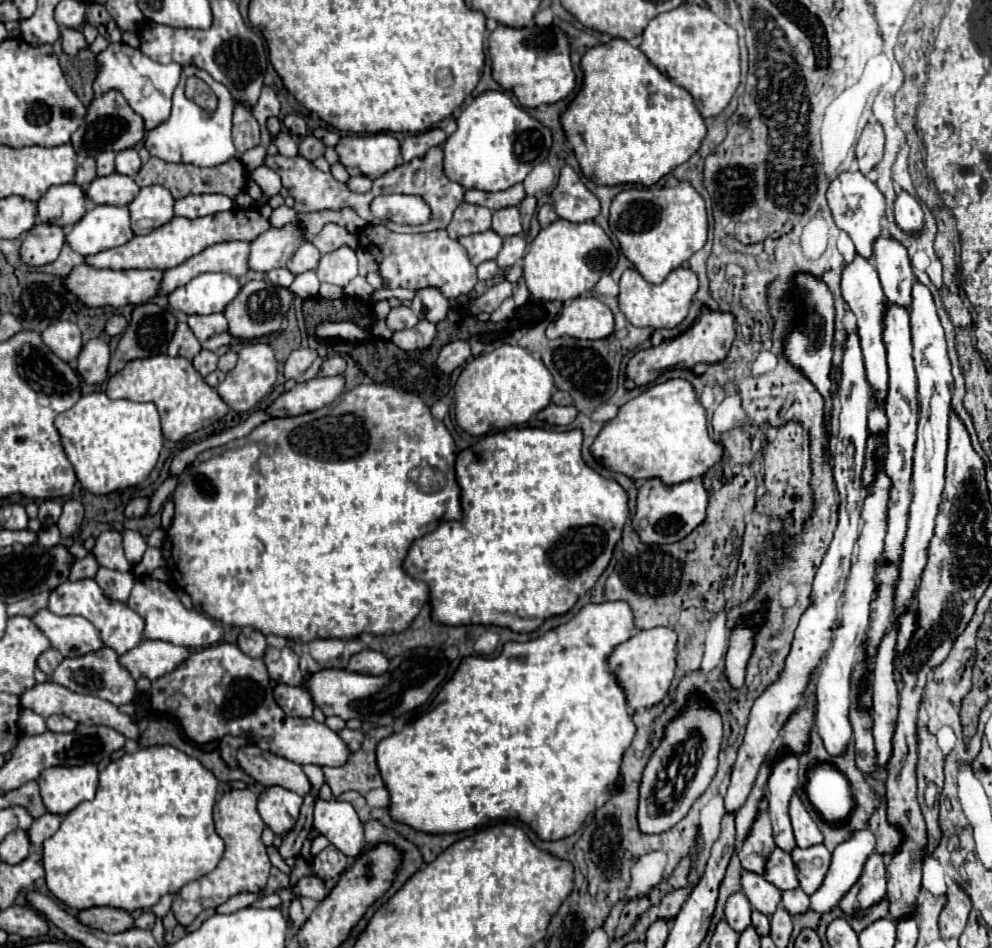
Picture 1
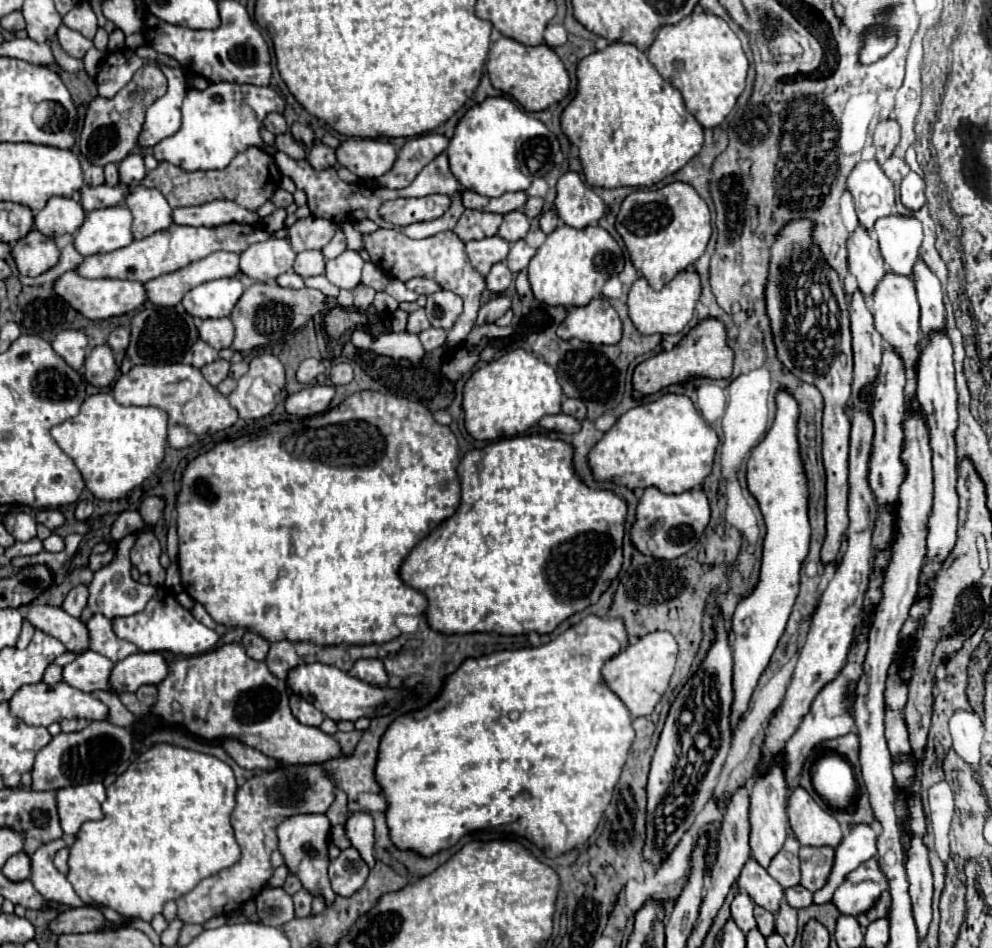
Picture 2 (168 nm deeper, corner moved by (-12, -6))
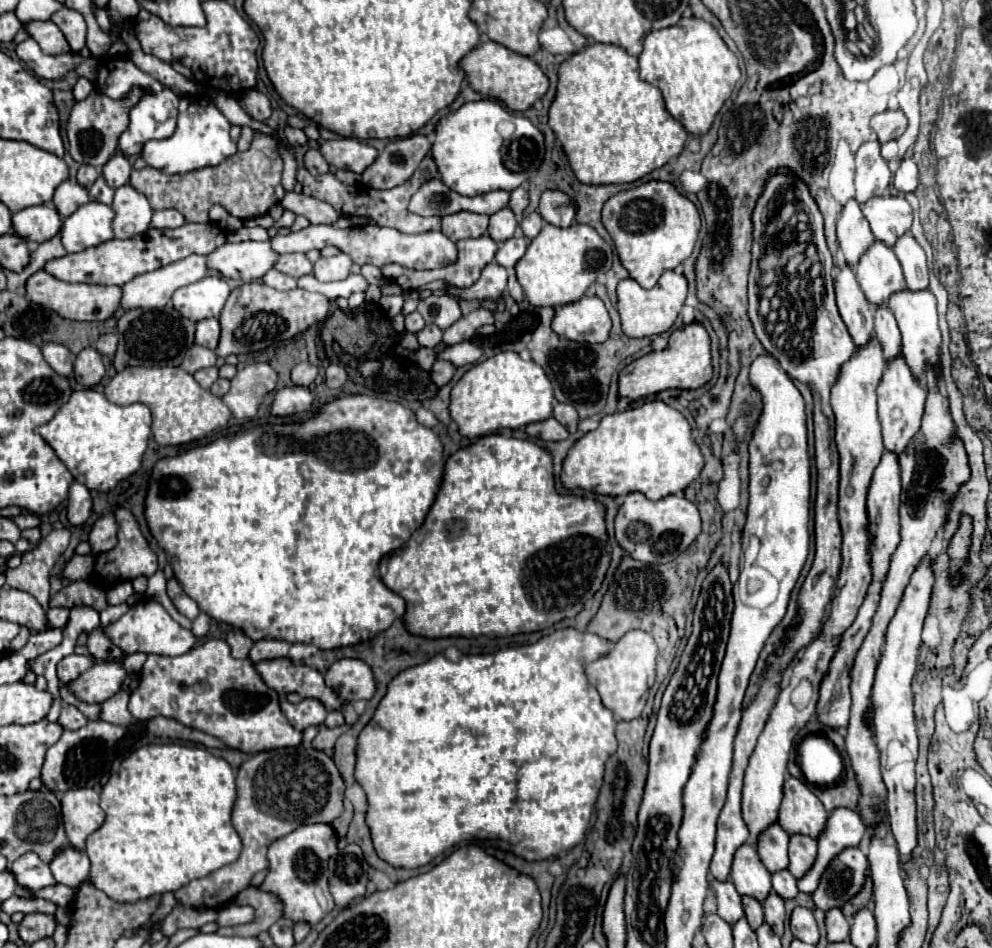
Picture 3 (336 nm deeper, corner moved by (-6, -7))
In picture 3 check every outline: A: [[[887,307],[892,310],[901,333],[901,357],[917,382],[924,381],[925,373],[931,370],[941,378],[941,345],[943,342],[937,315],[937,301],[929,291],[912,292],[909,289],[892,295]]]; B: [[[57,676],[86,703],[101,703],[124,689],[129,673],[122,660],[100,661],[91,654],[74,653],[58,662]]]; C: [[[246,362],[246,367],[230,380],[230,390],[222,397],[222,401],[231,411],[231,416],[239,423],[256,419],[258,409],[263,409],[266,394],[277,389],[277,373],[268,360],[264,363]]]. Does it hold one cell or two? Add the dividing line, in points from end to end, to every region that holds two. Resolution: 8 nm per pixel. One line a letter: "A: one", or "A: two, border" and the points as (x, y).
A: one
B: two, border (97, 661), (82, 674), (68, 685)
C: one

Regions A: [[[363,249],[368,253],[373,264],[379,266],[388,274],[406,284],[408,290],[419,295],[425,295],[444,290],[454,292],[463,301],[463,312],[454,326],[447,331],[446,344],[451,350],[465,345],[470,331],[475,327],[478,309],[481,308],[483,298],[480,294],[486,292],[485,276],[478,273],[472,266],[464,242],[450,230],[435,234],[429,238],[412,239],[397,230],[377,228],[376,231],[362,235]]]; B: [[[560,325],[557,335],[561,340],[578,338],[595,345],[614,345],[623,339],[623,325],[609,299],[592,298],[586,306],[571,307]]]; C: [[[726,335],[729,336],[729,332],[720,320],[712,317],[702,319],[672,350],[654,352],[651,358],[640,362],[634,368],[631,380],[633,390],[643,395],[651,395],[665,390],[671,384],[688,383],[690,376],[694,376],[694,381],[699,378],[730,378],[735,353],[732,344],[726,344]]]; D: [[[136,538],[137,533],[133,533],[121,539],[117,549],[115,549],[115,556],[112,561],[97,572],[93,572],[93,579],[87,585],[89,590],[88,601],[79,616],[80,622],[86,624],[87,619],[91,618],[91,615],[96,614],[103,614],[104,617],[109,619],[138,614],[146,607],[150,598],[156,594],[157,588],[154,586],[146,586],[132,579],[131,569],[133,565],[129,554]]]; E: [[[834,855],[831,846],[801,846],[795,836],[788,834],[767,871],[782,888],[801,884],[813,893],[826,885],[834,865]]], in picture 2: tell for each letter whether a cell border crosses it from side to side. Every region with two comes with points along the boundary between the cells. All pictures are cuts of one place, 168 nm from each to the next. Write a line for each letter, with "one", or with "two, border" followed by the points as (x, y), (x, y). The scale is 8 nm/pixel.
A: two, border (405, 283), (411, 277), (430, 277), (443, 288)
B: one
C: one
D: one
E: two, border (801, 846), (798, 849), (801, 883)

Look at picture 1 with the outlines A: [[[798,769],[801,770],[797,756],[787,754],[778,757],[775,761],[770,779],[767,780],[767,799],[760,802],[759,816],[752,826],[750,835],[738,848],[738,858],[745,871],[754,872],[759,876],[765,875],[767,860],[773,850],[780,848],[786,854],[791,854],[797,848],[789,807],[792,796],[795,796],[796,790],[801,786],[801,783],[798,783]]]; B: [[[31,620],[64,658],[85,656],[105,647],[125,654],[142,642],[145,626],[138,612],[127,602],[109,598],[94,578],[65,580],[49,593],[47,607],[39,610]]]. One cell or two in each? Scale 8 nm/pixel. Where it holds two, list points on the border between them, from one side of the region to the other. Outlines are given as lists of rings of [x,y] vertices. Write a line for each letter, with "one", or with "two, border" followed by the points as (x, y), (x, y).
A: two, border (767, 799), (767, 814), (773, 842), (777, 847)
B: two, border (46, 609), (58, 615), (75, 614), (85, 617), (95, 627), (105, 646)

